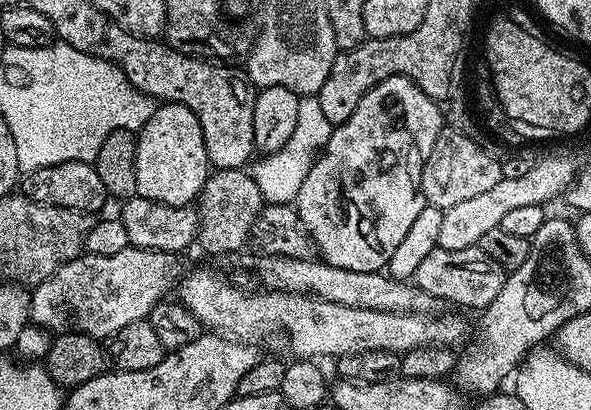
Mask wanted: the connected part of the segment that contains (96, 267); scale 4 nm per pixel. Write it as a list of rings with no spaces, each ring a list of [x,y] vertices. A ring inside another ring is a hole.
[[[128,247],[123,253],[111,253],[111,257],[83,253],[77,259],[67,261],[51,277],[36,284],[29,297],[30,320],[48,333],[64,333],[74,331],[83,333],[98,341],[108,340],[123,325],[131,325],[131,321],[148,319],[151,309],[162,299],[167,291],[175,287],[177,263],[167,251],[148,251],[142,247]]]

